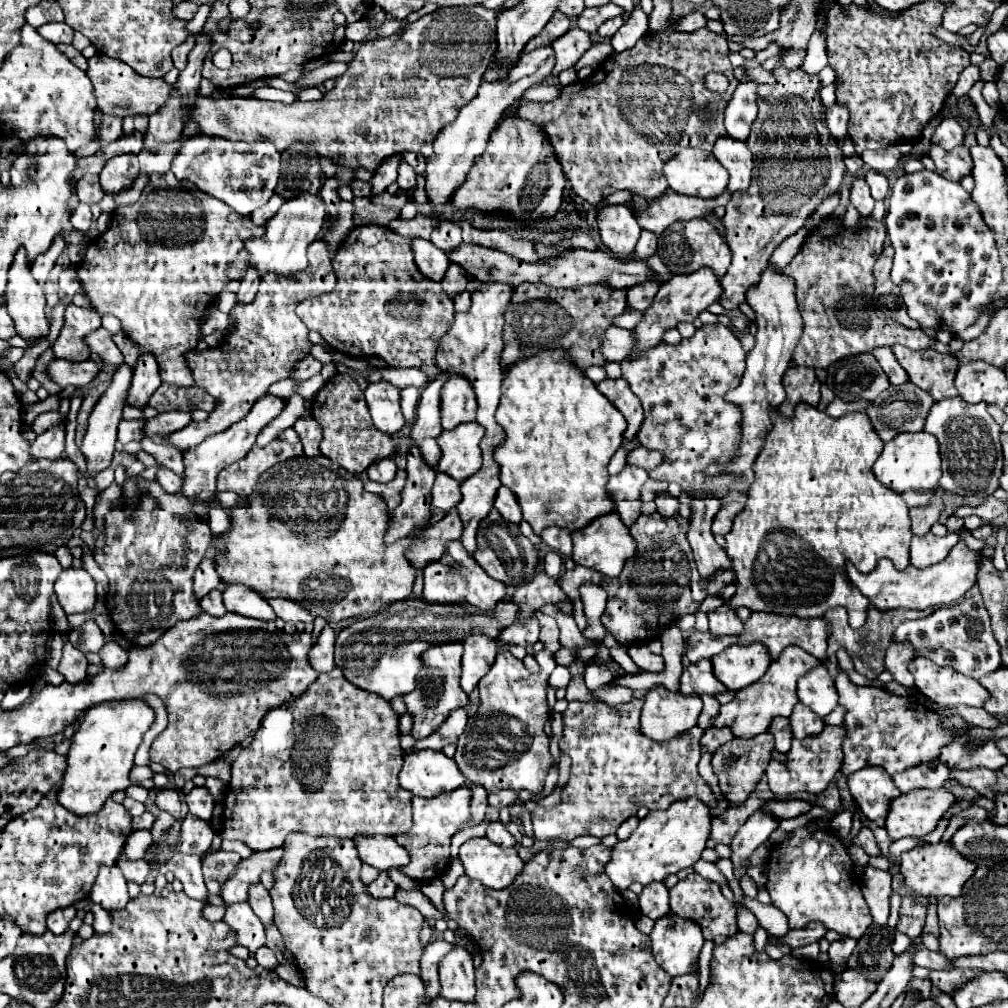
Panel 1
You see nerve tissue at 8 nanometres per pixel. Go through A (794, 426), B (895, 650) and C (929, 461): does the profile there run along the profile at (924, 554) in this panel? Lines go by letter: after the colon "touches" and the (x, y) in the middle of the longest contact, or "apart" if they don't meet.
A: touches (909, 549)
B: apart
C: apart

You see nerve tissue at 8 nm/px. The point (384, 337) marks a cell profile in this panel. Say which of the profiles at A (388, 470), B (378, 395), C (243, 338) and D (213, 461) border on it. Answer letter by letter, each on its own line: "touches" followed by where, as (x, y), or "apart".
A: apart
B: apart
C: touches (325, 292)
D: apart

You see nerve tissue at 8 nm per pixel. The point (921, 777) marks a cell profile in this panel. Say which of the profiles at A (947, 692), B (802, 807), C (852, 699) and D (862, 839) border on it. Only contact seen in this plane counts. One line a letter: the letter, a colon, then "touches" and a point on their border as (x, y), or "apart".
A: apart
B: apart
C: touches (915, 764)
D: apart

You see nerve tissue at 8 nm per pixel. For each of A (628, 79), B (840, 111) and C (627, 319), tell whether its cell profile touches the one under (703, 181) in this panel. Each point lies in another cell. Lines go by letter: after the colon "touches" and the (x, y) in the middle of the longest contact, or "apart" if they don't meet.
A: touches (677, 154)
B: apart
C: apart

